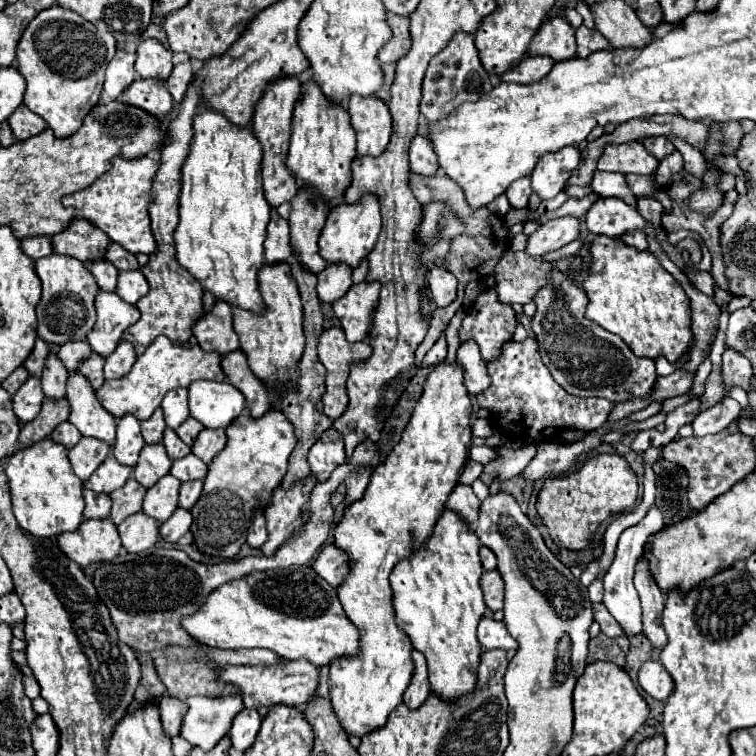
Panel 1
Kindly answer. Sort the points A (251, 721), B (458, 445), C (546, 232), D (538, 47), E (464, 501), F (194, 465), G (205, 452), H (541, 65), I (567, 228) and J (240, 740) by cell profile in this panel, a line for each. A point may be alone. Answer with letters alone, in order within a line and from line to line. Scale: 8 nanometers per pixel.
A J
B
C I
D
E
F
G
H

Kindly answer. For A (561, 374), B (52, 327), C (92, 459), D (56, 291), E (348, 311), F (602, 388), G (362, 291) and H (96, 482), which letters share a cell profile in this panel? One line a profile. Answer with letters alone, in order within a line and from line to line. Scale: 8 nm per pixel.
A F
B D
C
E G
H

